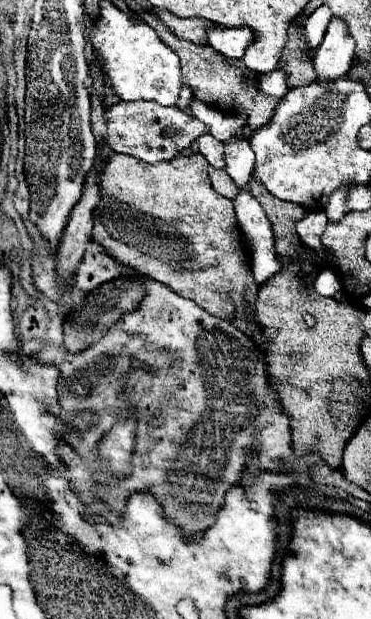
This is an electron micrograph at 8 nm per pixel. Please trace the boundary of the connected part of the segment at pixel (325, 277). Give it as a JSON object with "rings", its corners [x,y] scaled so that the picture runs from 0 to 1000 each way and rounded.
{"rings":[[[868,435],[863,444],[846,451],[846,464],[863,477],[873,480],[895,480],[906,470],[922,467],[916,460],[916,447],[895,438],[895,435]]]}

